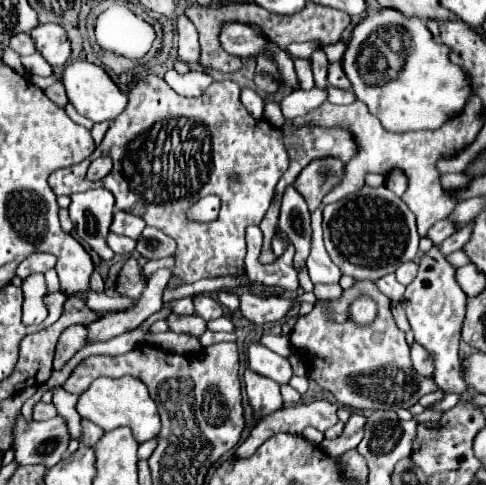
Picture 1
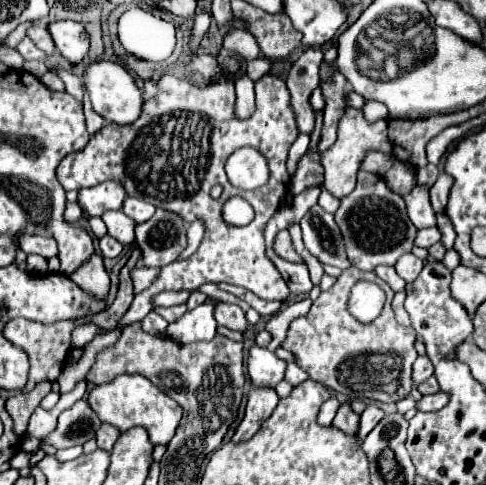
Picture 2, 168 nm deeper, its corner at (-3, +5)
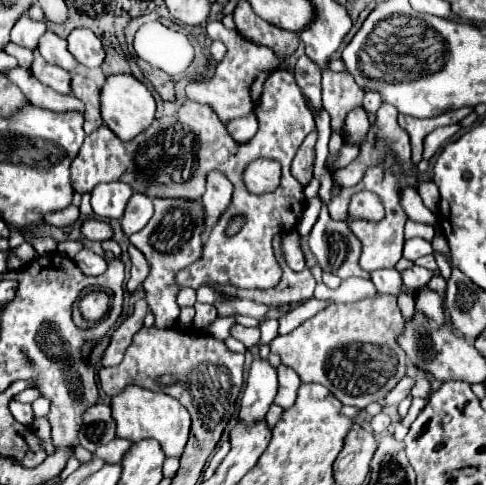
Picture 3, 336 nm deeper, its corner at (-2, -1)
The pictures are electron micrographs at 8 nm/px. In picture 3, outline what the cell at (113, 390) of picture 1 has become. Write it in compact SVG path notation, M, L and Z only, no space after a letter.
M131 385L113 397L111 409L113 409L113 419L117 423L117 437L127 439L131 443L143 439L155 439L161 443L167 457L177 457L177 459L181 457L189 439L191 417L189 411L177 399L165 393L151 393L147 389Z

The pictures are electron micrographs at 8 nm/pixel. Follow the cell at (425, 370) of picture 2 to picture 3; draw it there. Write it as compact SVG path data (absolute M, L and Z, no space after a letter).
M403 377L403 379L397 383L397 387L391 389L391 395L385 395L383 407L399 405L399 401L405 399L405 397L409 395L409 391L411 391L411 383L413 383L413 381L415 381L415 379L411 379L411 377Z

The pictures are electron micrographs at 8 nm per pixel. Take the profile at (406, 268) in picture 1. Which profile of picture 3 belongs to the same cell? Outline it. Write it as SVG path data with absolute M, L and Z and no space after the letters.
M413 265L413 267L405 269L401 273L401 277L403 277L403 283L409 289L415 289L417 291L417 289L421 289L421 287L425 287L429 283L429 279L433 277L433 271L425 269L425 267L419 267L419 265Z

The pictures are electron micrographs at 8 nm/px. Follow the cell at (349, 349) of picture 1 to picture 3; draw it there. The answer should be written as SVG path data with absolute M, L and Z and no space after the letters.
M379 295L375 299L363 299L357 303L329 305L315 317L303 321L297 329L287 335L275 337L269 347L281 357L281 363L291 367L303 383L319 383L327 387L343 405L355 405L365 409L373 401L385 399L385 395L403 379L405 375L405 355L395 343L397 331L401 331L405 319L397 305L395 295Z

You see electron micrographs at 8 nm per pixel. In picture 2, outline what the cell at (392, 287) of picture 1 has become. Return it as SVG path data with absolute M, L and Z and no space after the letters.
M380 265L380 267L376 267L376 275L378 275L380 279L384 279L394 291L404 291L404 287L406 287L406 281L396 273L394 267Z

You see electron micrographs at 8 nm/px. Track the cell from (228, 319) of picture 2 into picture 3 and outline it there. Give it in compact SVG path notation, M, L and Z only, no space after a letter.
M235 325L235 331L231 331L231 335L233 335L235 339L239 339L247 349L251 349L253 345L259 343L259 327Z

